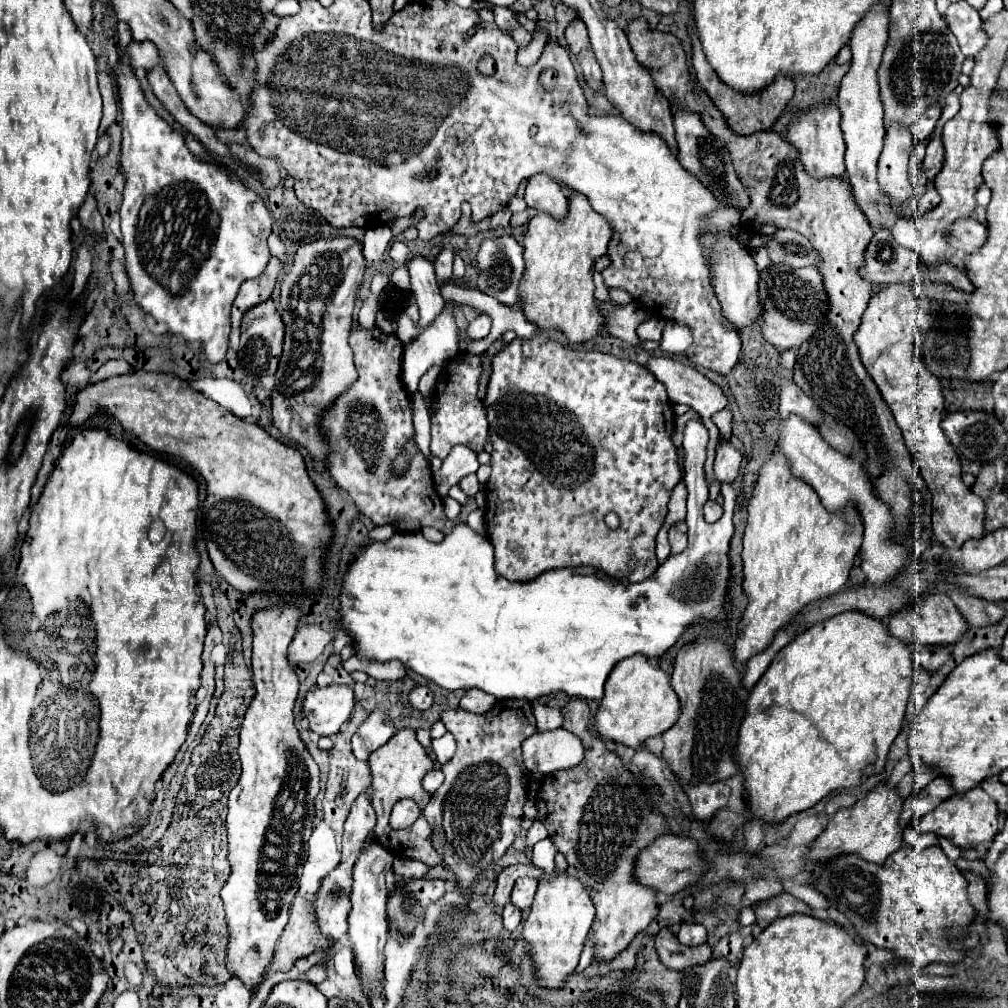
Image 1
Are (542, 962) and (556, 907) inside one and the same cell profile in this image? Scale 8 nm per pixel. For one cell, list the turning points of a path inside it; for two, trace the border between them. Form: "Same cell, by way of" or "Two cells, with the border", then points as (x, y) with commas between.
Same cell, by way of (564, 936)

